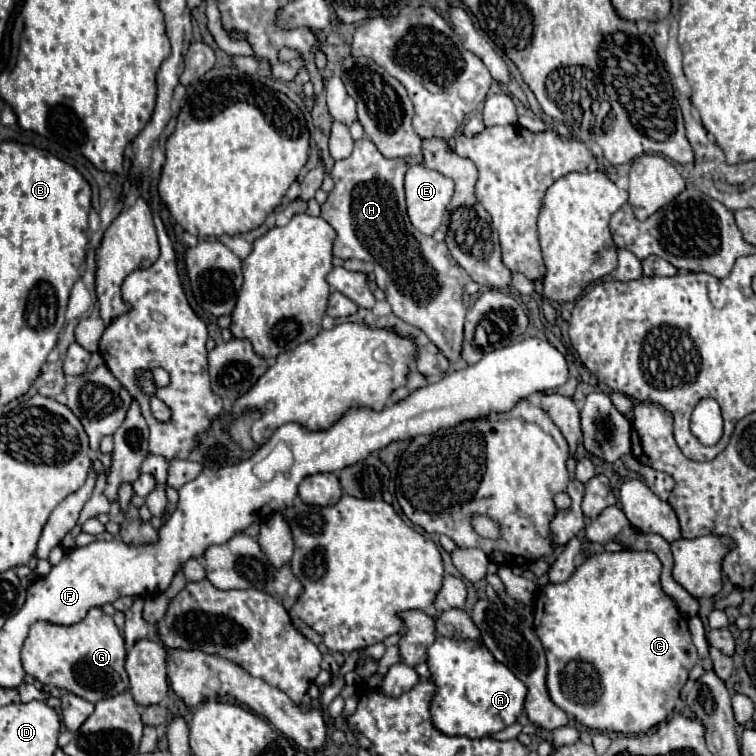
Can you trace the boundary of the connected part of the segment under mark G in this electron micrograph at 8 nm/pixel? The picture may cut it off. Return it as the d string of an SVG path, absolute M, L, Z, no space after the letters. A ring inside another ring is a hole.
M90 609L80 623L70 627L50 625L44 621L34 623L22 647L22 665L28 675L38 679L42 685L66 689L90 703L126 691L128 675L124 671L124 661L124 639L112 617L102 609Z

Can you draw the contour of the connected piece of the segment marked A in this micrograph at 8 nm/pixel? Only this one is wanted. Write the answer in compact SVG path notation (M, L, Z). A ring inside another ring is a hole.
M436 635L434 643L426 647L426 663L430 669L430 681L436 685L436 693L430 703L432 725L444 735L464 735L470 739L486 737L516 723L524 707L526 685L504 665L494 659L490 649L480 639L450 639Z

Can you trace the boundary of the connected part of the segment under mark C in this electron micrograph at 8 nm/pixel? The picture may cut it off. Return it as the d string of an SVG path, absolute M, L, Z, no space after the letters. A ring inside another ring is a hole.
M602 551L590 555L568 581L540 589L534 603L534 631L546 649L546 689L550 699L580 725L608 733L644 733L672 713L698 653L686 619L660 587L660 571L662 563L650 551Z

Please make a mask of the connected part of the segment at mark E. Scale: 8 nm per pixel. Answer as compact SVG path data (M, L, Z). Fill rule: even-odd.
M418 163L406 171L404 189L410 223L424 235L434 235L442 223L444 209L452 199L454 183L442 173Z

